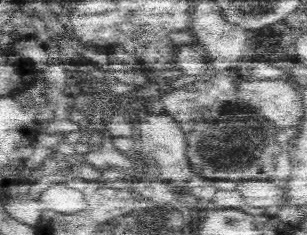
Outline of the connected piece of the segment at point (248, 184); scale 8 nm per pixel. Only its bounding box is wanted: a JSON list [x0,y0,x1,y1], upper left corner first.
[237,179,286,209]

